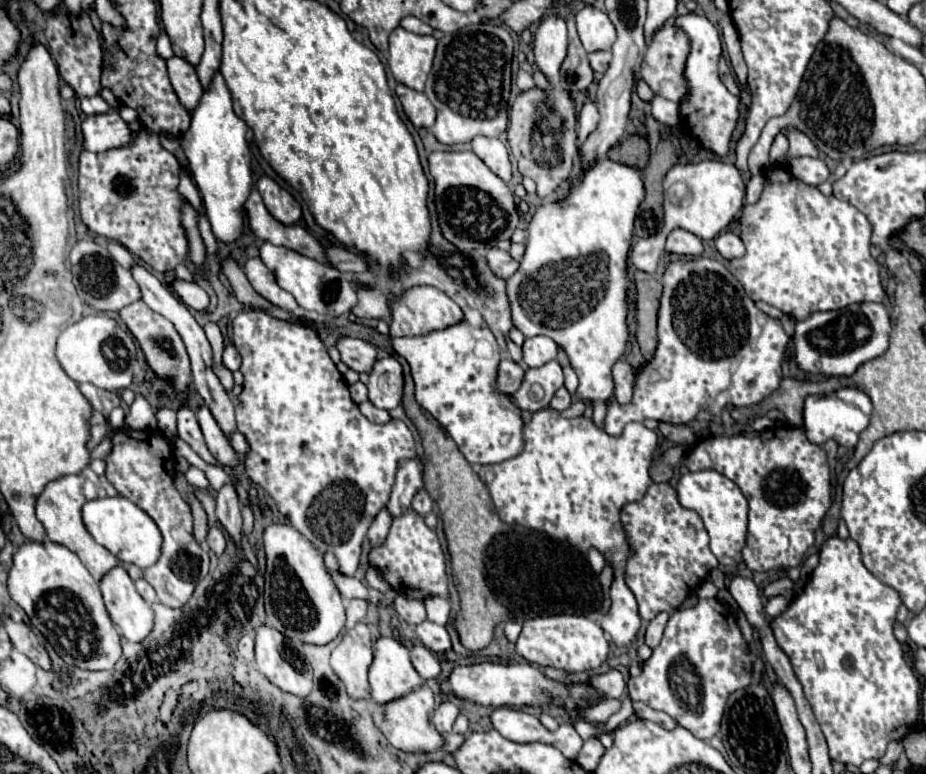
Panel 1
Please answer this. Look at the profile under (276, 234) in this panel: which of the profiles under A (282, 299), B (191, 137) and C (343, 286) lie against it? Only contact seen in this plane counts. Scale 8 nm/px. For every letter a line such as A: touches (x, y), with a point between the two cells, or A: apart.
A: apart
B: touches (245, 201)
C: touches (292, 250)

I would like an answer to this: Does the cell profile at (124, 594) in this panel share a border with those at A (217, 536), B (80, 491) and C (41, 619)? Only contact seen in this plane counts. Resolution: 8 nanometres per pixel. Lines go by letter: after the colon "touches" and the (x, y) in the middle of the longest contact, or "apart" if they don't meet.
A: apart
B: touches (109, 569)
C: touches (106, 610)

